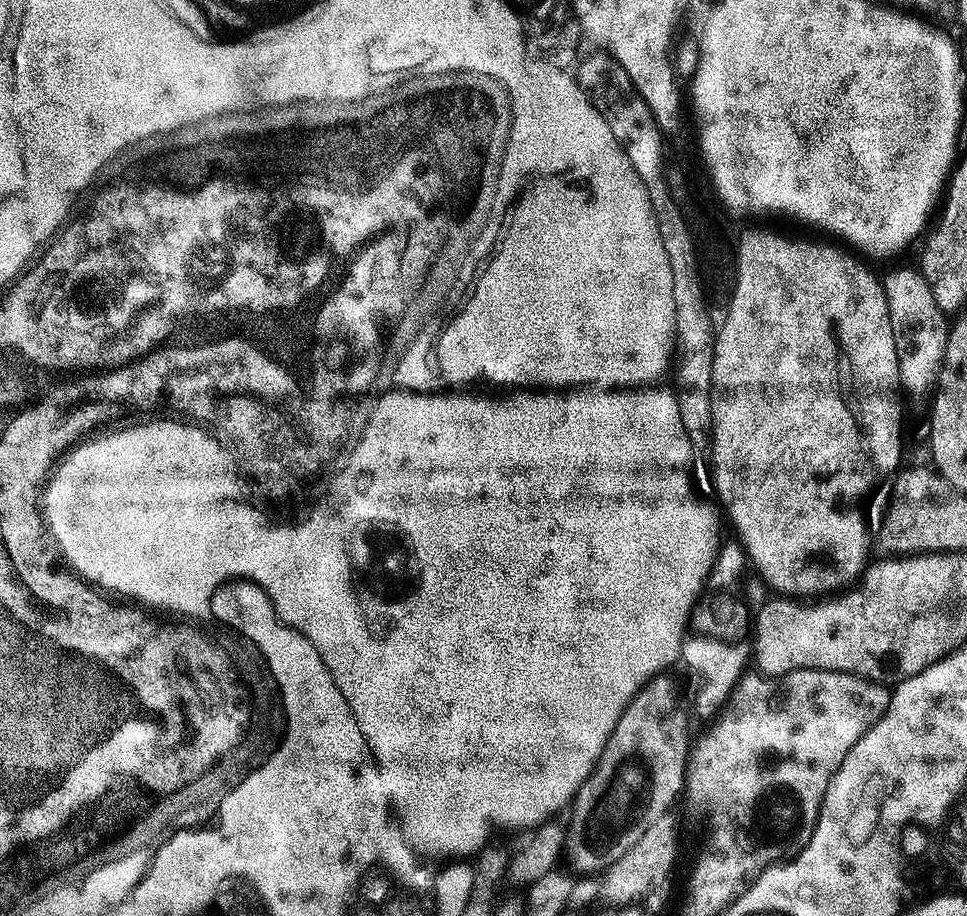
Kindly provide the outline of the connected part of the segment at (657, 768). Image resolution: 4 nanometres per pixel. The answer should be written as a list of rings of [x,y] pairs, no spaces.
[[[653,676],[626,706],[622,718],[618,718],[606,742],[595,770],[578,789],[576,799],[570,805],[573,812],[568,824],[566,823],[562,856],[580,872],[603,873],[614,861],[622,858],[622,854],[626,854],[626,850],[630,850],[630,846],[634,846],[634,842],[642,838],[646,826],[657,823],[667,813],[664,811],[675,802],[676,794],[679,795],[684,789],[685,764],[690,747],[688,720],[676,705],[676,694],[667,676]]]

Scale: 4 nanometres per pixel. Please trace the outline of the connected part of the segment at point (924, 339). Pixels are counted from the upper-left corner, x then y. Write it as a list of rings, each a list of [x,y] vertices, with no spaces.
[[[898,268],[894,272],[890,273],[888,277],[883,277],[882,283],[884,285],[884,296],[888,300],[888,313],[890,314],[890,326],[894,330],[894,346],[896,347],[896,353],[898,354],[898,370],[900,371],[900,387],[903,391],[909,392],[917,398],[923,398],[924,395],[931,393],[935,389],[938,383],[938,377],[940,375],[940,368],[944,365],[944,351],[948,345],[948,338],[950,335],[950,324],[945,318],[944,313],[936,302],[934,302],[934,296],[932,294],[932,286],[929,277],[925,275],[923,271],[917,270],[915,272],[912,268]]]

